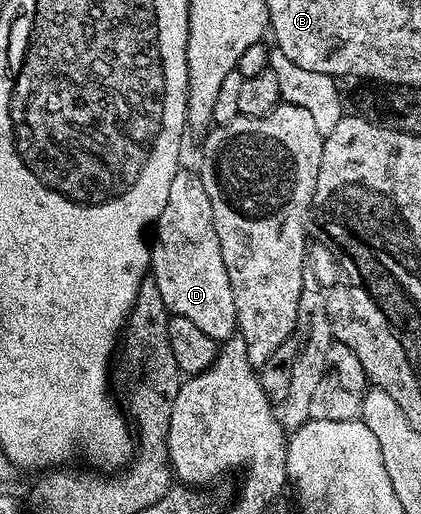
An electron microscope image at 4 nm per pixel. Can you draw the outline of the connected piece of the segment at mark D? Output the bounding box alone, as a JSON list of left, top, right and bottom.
[150,170,236,342]

